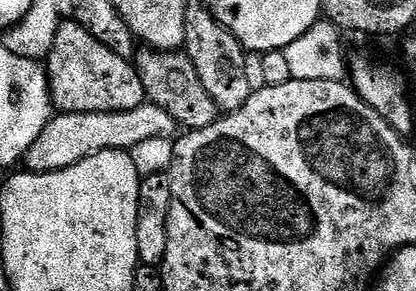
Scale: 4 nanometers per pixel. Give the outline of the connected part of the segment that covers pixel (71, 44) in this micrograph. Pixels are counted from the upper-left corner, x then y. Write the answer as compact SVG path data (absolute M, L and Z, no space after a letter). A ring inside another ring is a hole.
M61 21L57 36L54 38L52 51L46 59L48 71L48 91L52 93L52 105L57 111L65 114L97 114L98 112L126 112L130 108L145 105L146 99L142 80L138 76L135 65L129 59L118 56L106 48L106 44L98 44L86 28L77 22Z

